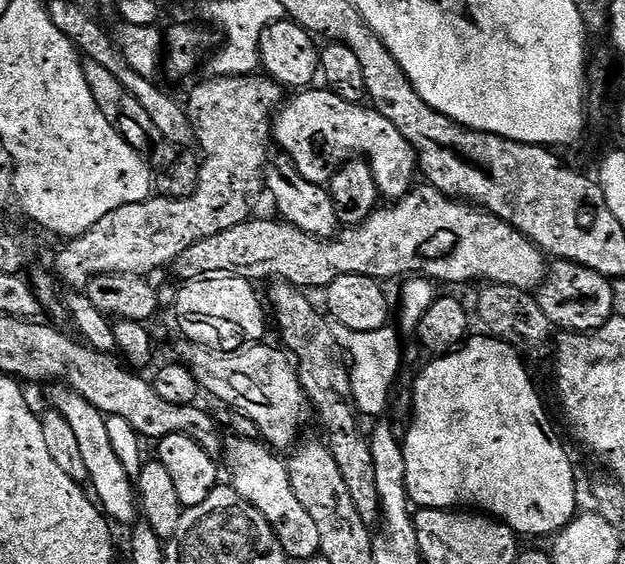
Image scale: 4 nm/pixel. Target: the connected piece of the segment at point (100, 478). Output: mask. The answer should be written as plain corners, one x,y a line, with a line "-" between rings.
60,385
53,391
51,403
53,408
62,413
62,417
70,424
70,429
77,436
78,445
81,446
82,461
85,462
89,486
101,505
105,516
113,522
133,524
138,517
139,504
135,492
133,478
126,473
118,455
110,444
110,436
106,428
106,417
94,406
90,405
84,397
72,388

